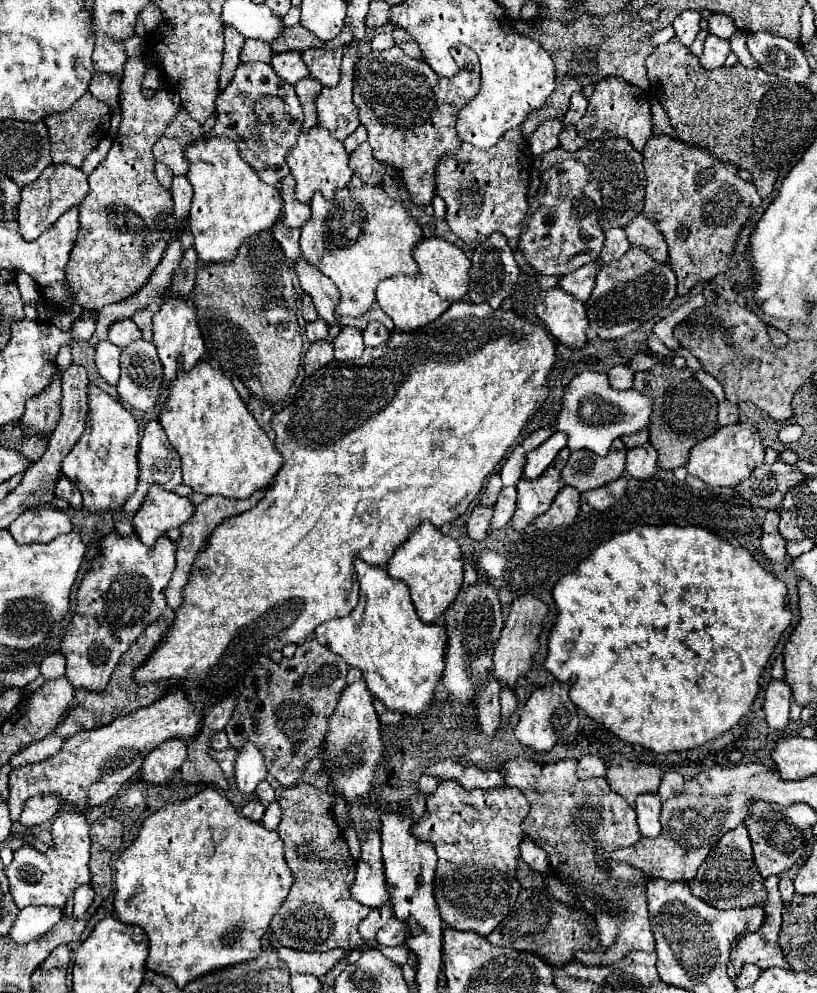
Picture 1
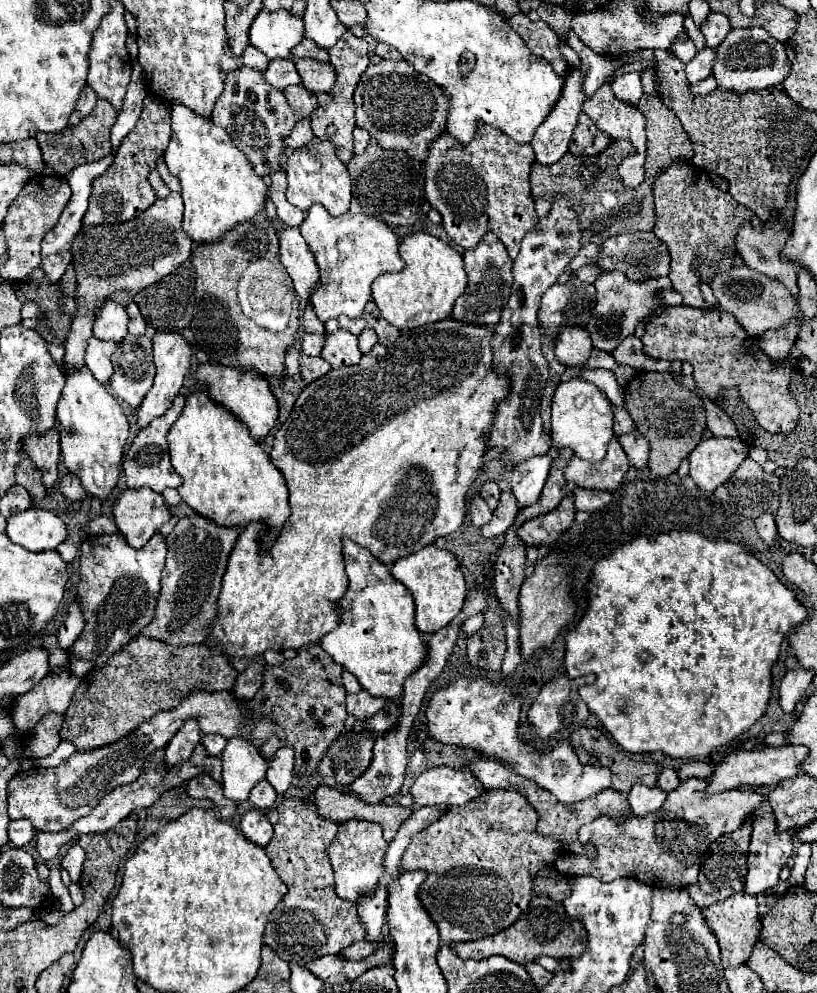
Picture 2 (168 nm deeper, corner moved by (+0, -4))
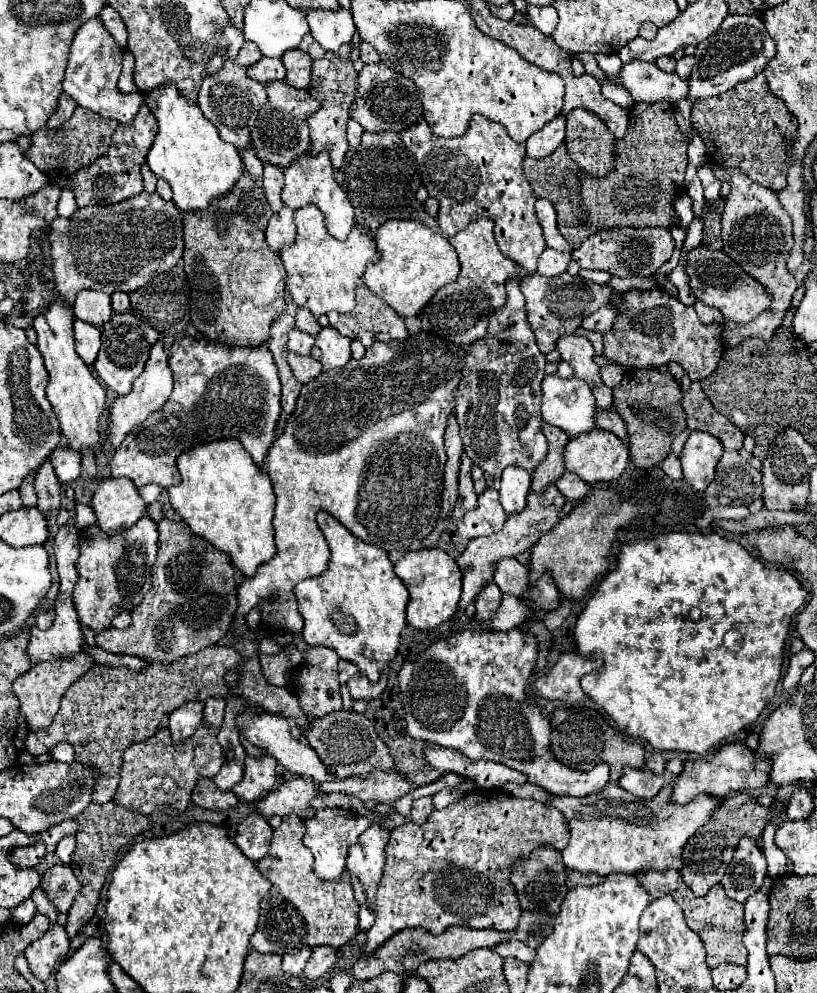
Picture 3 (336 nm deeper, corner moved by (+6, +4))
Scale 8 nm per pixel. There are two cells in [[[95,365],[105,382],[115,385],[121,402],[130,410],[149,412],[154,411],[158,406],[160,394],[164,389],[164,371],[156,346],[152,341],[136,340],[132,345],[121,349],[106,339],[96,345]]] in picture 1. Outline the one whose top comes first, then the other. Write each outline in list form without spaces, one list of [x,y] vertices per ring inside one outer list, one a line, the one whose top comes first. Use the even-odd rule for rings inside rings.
[[[108,339],[99,342],[95,348],[95,365],[98,373],[108,384],[116,385],[120,380],[120,356],[123,349]]]
[[[140,339],[132,345],[128,345],[127,348],[123,349],[120,356],[120,368],[120,380],[115,387],[121,402],[130,410],[154,411],[164,389],[164,371],[155,344],[152,341]]]

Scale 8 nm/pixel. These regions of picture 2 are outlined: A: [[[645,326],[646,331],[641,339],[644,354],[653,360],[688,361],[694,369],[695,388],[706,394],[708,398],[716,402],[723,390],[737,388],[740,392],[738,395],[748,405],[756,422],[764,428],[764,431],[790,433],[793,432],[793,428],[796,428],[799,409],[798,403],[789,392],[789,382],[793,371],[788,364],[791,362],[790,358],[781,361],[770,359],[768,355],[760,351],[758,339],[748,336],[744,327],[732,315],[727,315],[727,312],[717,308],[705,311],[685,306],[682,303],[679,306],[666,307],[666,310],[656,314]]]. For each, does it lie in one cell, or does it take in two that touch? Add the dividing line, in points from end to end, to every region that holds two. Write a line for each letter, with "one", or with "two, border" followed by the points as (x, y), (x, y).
A: one

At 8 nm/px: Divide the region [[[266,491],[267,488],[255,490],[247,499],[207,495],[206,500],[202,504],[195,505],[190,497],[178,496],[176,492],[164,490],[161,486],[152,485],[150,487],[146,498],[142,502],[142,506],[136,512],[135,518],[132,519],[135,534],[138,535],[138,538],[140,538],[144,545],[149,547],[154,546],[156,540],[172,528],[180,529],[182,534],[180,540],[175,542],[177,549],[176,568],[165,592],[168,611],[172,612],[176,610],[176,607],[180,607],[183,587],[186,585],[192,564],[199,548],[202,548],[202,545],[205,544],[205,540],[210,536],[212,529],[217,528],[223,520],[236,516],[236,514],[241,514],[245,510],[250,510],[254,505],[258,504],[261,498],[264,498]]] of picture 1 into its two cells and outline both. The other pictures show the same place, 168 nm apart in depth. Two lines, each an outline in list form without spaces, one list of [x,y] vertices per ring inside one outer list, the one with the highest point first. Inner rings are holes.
[[[152,485],[132,524],[141,542],[151,547],[167,530],[187,524],[194,512],[195,504],[190,497]]]
[[[267,488],[255,490],[247,499],[233,499],[219,495],[207,495],[206,500],[204,500],[202,504],[195,505],[194,515],[188,520],[187,524],[180,526],[179,529],[182,535],[180,536],[180,540],[175,542],[177,549],[176,568],[165,592],[168,611],[172,612],[176,610],[176,607],[180,607],[183,596],[183,587],[186,585],[192,564],[194,563],[199,548],[202,548],[202,545],[205,544],[205,540],[210,536],[212,529],[217,528],[218,525],[227,518],[236,516],[236,514],[241,514],[241,512],[244,512],[245,510],[250,510],[254,505],[258,504],[261,498],[264,498],[266,491]]]

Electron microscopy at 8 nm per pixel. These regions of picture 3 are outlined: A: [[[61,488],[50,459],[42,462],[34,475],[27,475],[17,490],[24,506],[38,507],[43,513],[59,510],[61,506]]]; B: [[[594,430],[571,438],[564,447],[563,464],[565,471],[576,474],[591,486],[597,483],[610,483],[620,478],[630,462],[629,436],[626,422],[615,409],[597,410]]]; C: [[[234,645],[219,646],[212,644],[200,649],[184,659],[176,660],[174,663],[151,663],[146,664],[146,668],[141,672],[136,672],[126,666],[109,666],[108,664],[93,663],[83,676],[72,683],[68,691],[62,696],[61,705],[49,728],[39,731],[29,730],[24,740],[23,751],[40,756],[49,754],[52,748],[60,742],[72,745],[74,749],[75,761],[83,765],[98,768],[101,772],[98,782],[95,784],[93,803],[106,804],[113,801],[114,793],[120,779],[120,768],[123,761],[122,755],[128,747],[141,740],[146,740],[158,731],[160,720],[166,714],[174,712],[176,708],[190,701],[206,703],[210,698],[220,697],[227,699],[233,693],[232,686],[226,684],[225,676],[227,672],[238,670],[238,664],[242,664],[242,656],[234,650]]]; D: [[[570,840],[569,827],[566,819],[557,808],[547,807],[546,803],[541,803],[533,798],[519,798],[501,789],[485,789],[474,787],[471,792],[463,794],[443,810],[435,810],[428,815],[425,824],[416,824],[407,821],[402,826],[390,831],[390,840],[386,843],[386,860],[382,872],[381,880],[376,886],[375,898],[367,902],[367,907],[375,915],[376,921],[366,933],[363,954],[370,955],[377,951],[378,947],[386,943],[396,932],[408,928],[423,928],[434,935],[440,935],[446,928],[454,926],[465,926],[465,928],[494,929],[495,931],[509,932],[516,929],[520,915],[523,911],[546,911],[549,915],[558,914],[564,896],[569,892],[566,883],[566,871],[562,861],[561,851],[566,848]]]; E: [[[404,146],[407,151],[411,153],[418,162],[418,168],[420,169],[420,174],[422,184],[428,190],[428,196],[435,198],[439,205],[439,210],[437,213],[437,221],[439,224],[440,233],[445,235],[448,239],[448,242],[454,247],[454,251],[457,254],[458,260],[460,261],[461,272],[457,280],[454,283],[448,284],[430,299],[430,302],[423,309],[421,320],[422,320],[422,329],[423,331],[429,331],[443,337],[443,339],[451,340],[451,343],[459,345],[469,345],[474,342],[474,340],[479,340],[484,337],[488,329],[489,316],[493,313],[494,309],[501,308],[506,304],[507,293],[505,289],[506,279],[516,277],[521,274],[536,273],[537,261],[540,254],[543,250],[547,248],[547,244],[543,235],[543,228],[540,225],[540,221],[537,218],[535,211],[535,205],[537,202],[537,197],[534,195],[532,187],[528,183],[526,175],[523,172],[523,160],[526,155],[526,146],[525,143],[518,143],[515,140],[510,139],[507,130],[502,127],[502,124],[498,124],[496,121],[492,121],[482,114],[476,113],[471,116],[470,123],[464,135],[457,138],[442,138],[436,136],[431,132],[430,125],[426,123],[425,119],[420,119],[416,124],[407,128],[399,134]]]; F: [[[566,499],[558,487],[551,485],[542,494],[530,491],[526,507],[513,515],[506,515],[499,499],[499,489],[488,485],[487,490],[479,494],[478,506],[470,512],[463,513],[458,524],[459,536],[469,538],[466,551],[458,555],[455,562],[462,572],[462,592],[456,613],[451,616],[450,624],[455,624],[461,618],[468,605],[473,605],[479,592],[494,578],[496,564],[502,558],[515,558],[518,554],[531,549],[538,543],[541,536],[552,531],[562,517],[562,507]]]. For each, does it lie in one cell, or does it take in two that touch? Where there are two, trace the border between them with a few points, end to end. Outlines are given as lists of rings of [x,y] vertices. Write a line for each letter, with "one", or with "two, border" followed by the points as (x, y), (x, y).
A: two, border (34, 475), (33, 485), (37, 506)
B: two, border (596, 427), (610, 431), (627, 446)
C: one
D: two, border (560, 851), (549, 844), (539, 845), (510, 869), (509, 880), (523, 910)
E: two, border (447, 237), (455, 234), (475, 218), (488, 217), (494, 224), (497, 247), (524, 272)
F: two, border (507, 515), (502, 526), (493, 534), (469, 539)

